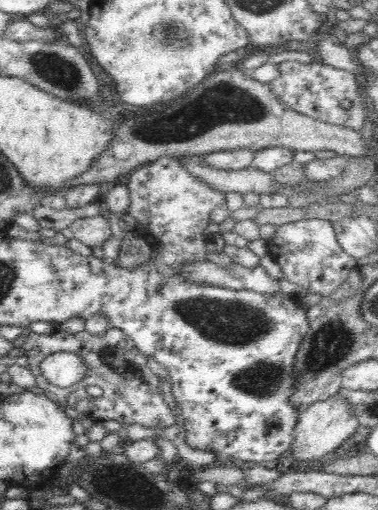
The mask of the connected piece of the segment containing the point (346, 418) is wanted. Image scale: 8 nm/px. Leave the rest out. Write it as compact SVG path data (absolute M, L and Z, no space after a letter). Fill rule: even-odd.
M336 393L326 400L318 400L304 407L299 413L295 426L295 438L291 446L293 456L302 462L320 462L324 456L330 456L344 440L348 440L358 428L358 413L353 412L351 404Z

